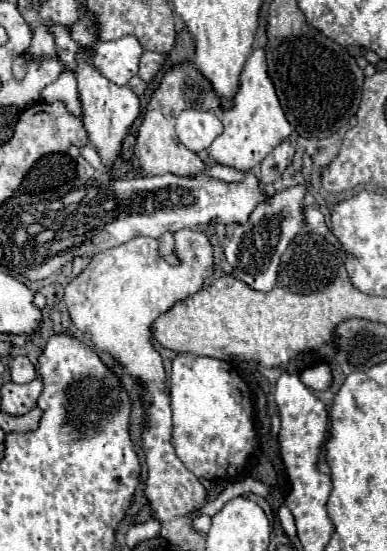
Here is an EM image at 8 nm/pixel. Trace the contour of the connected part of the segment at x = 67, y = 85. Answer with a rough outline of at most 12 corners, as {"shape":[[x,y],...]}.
{"shape":[[65,69],[47,85],[41,97],[47,103],[63,101],[81,117],[75,75]]}

